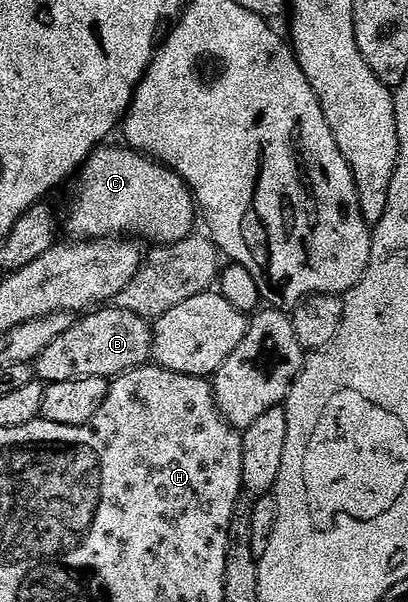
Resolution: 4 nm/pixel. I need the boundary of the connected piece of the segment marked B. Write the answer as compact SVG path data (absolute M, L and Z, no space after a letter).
M105 305L100 309L90 310L84 314L63 337L55 337L43 353L35 360L35 375L40 382L48 385L59 381L79 381L87 377L99 377L110 381L119 375L126 375L128 371L133 371L137 367L144 367L153 359L153 328L150 320L135 313L128 312L127 309L119 308L116 305Z

